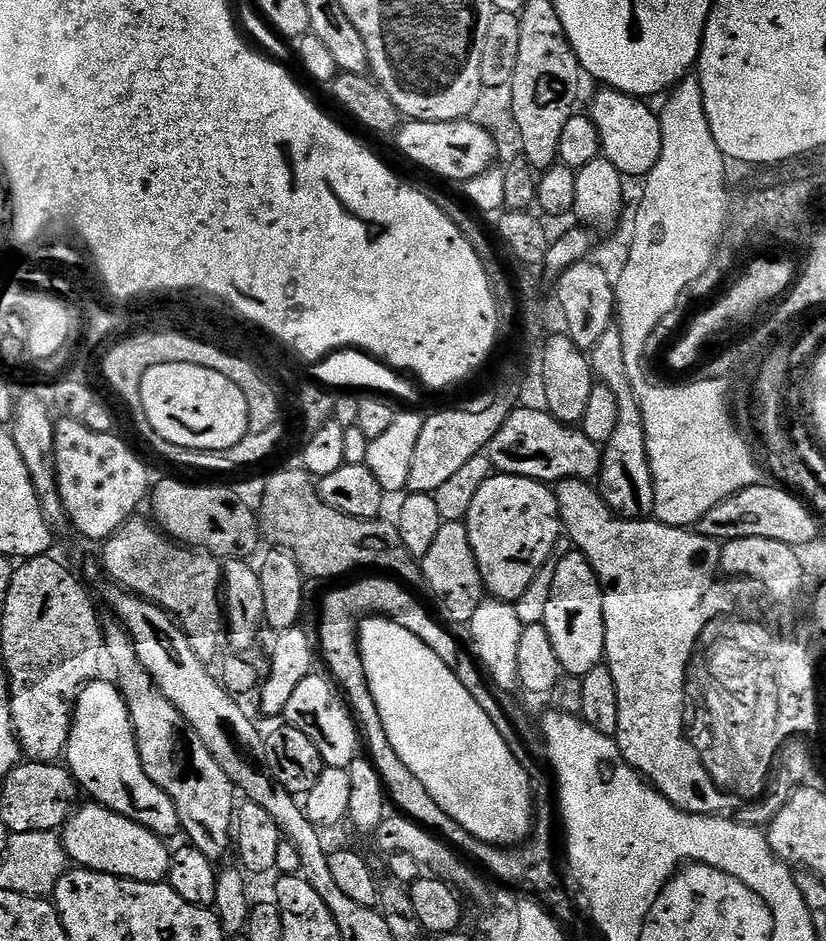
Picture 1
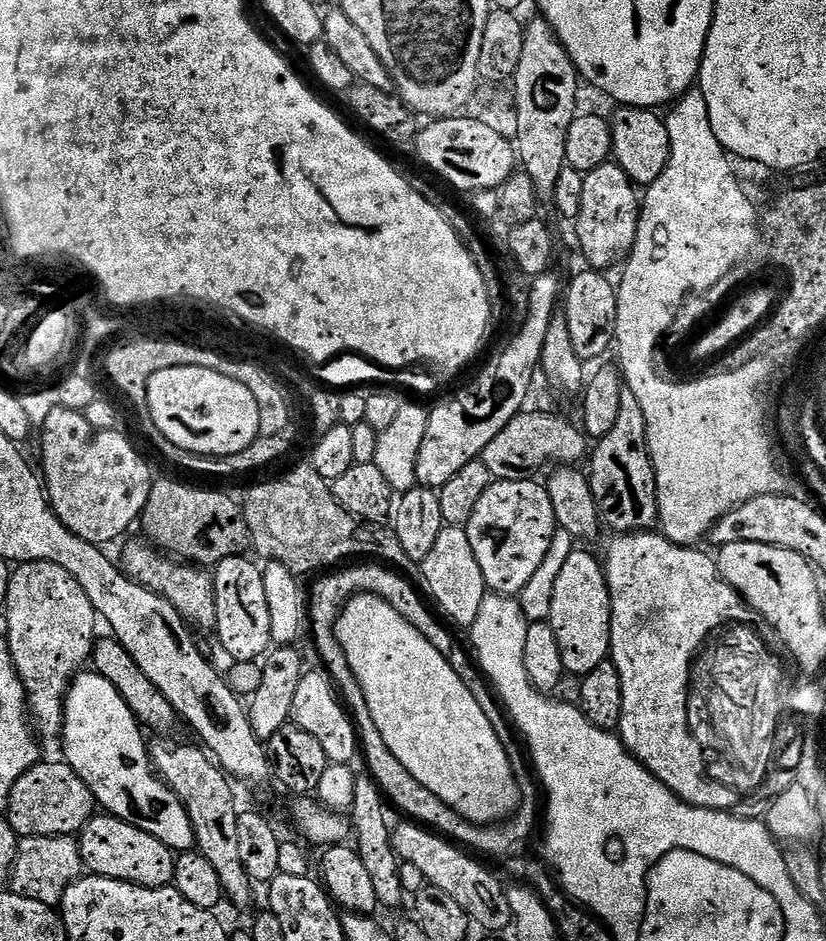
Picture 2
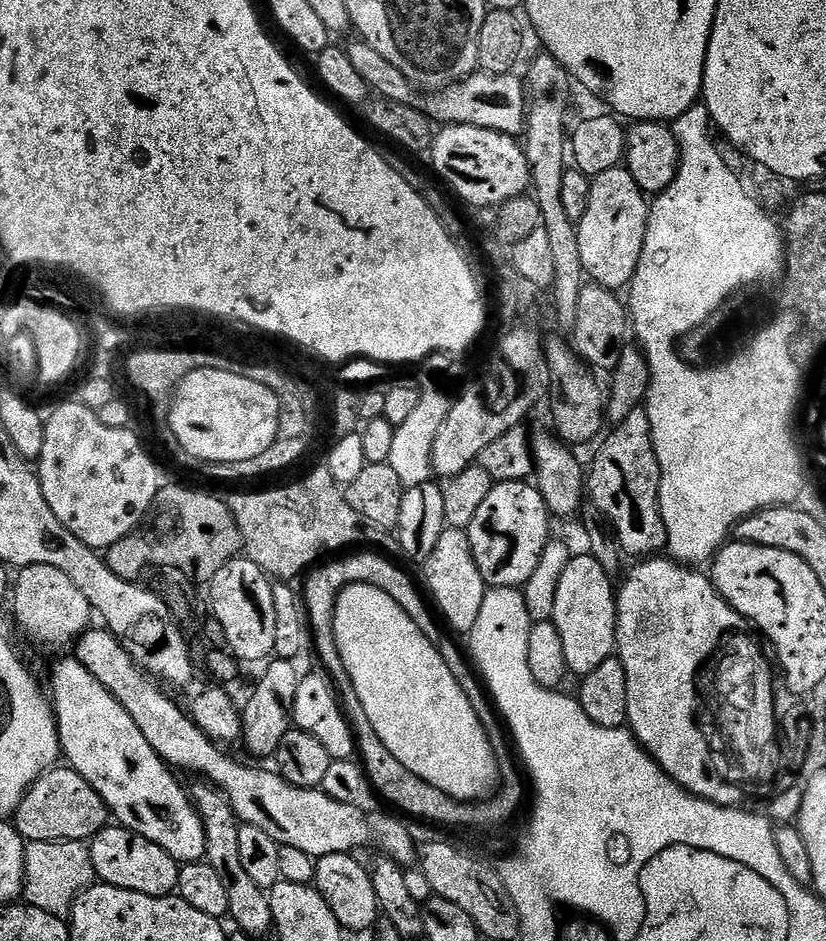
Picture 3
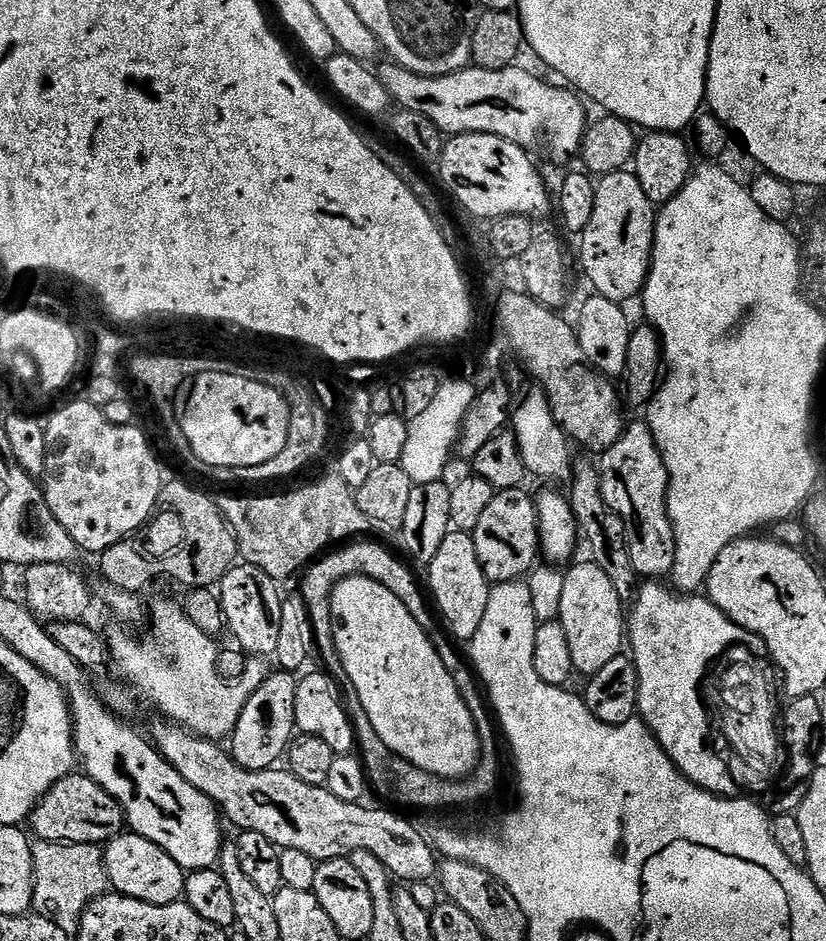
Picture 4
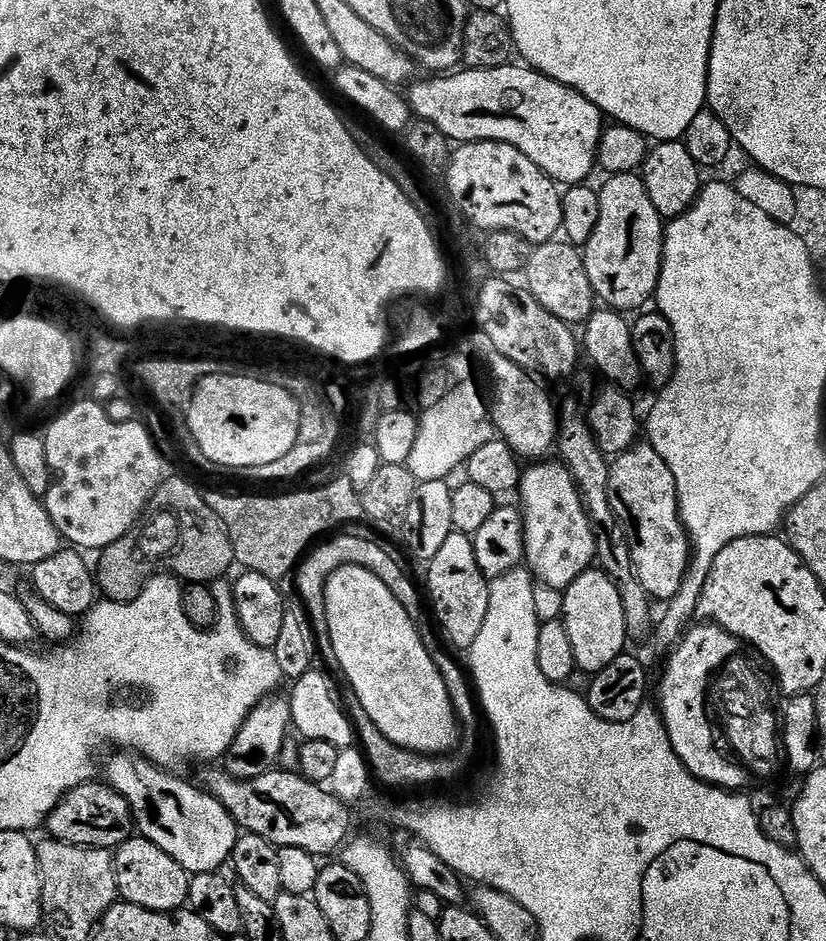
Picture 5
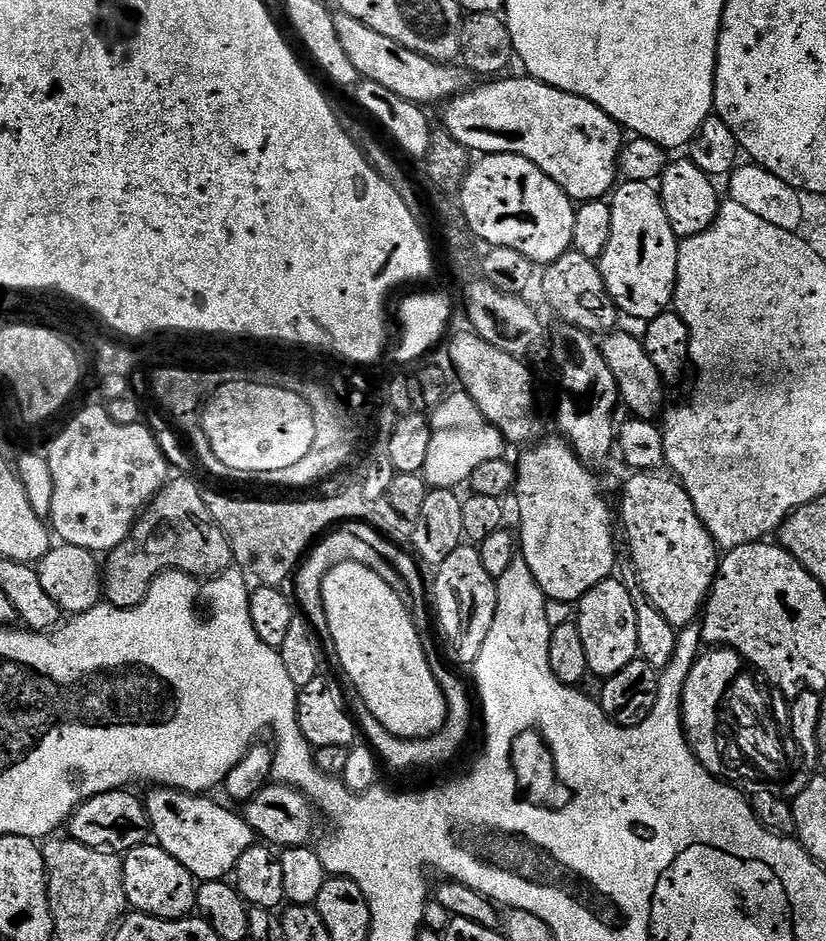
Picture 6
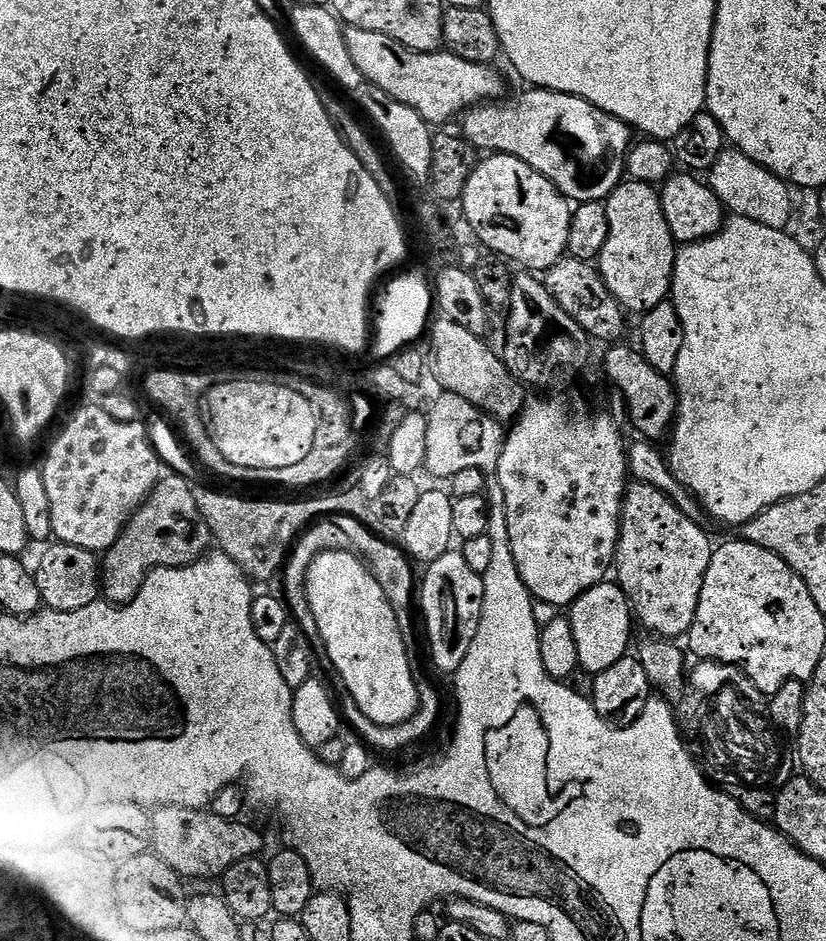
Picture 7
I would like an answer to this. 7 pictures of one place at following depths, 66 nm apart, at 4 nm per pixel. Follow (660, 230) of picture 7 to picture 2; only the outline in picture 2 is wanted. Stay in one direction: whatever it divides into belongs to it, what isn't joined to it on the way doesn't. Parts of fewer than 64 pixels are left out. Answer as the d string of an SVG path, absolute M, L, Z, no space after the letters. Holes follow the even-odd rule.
M609 162L594 170L584 173L582 182L582 210L578 210L578 218L574 222L576 240L580 243L580 252L588 259L587 267L592 270L608 270L611 264L619 265L628 259L628 253L634 246L634 238L638 234L640 221L641 193L631 178L616 165Z

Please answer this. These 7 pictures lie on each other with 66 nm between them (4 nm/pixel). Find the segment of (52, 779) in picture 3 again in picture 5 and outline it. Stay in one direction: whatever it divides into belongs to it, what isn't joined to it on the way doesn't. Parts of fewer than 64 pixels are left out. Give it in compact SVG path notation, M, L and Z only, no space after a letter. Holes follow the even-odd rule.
M91 780L75 787L56 804L46 821L47 832L53 839L88 848L119 849L135 833L135 820L129 803L105 781Z

